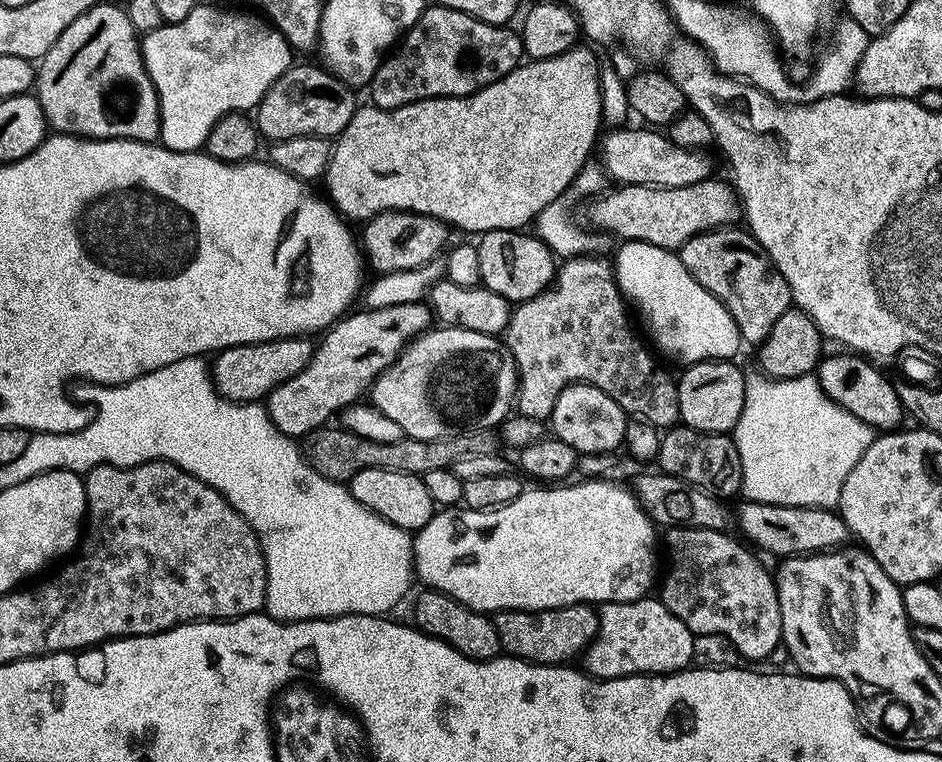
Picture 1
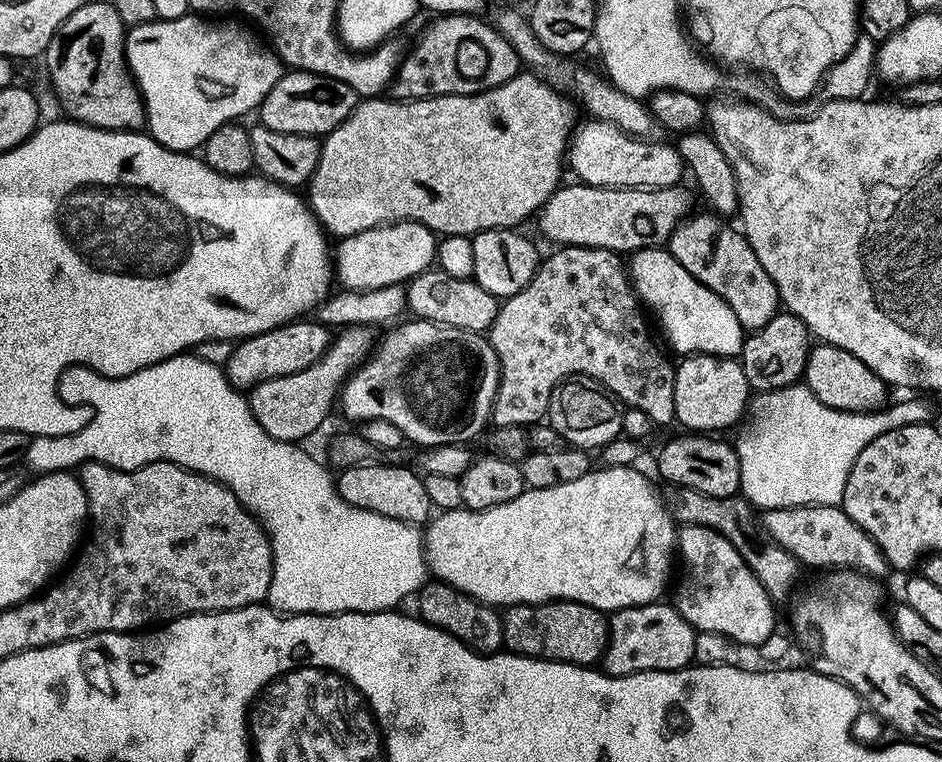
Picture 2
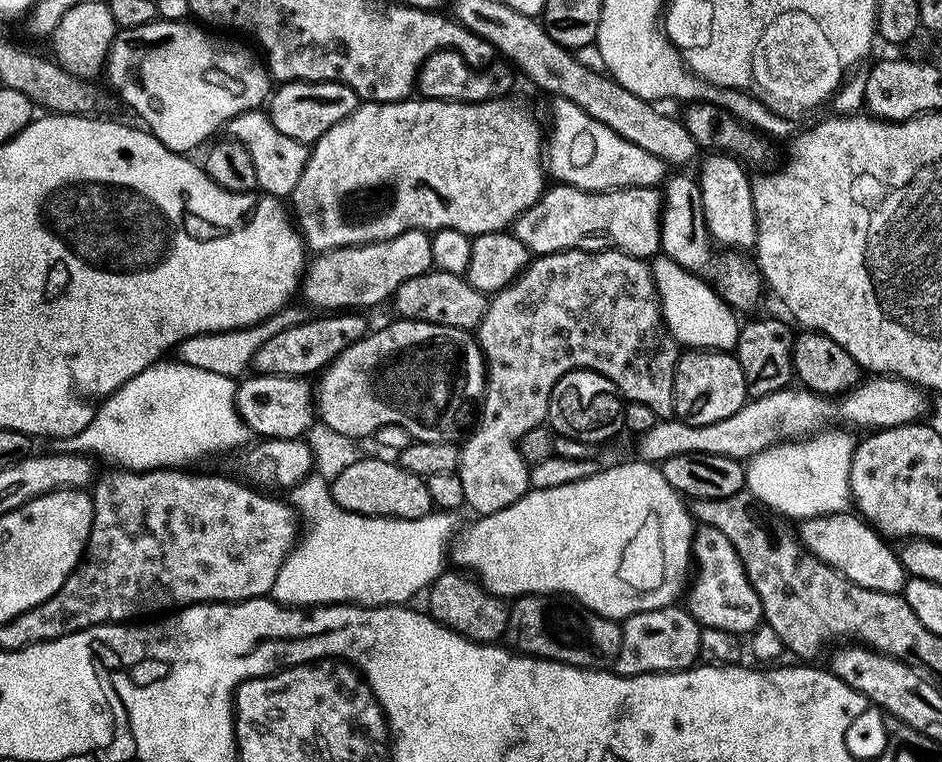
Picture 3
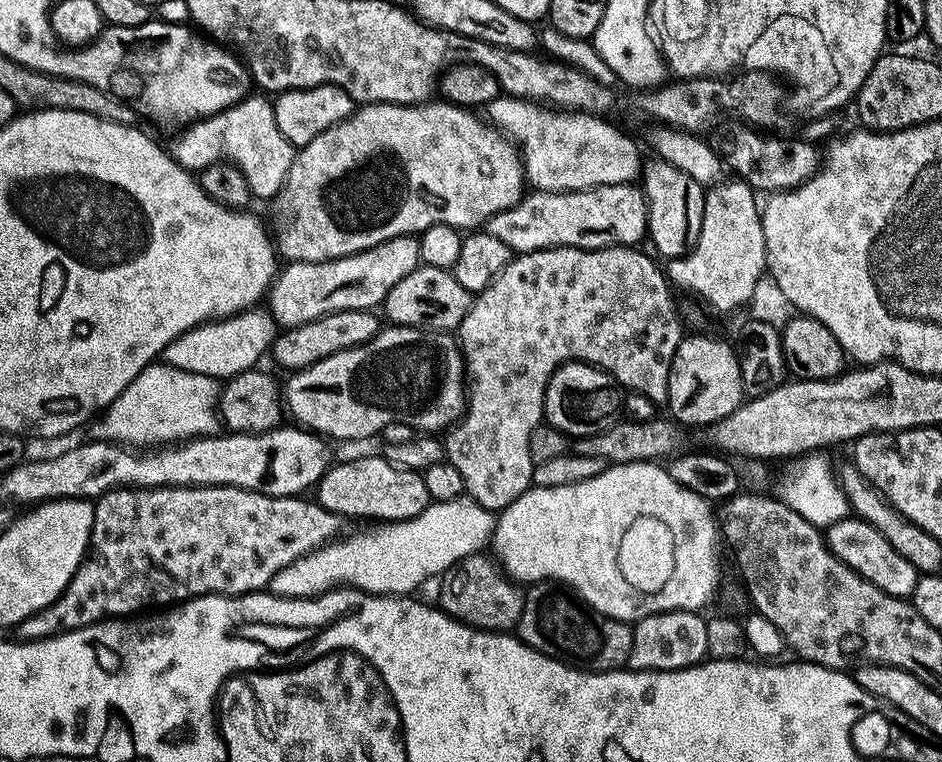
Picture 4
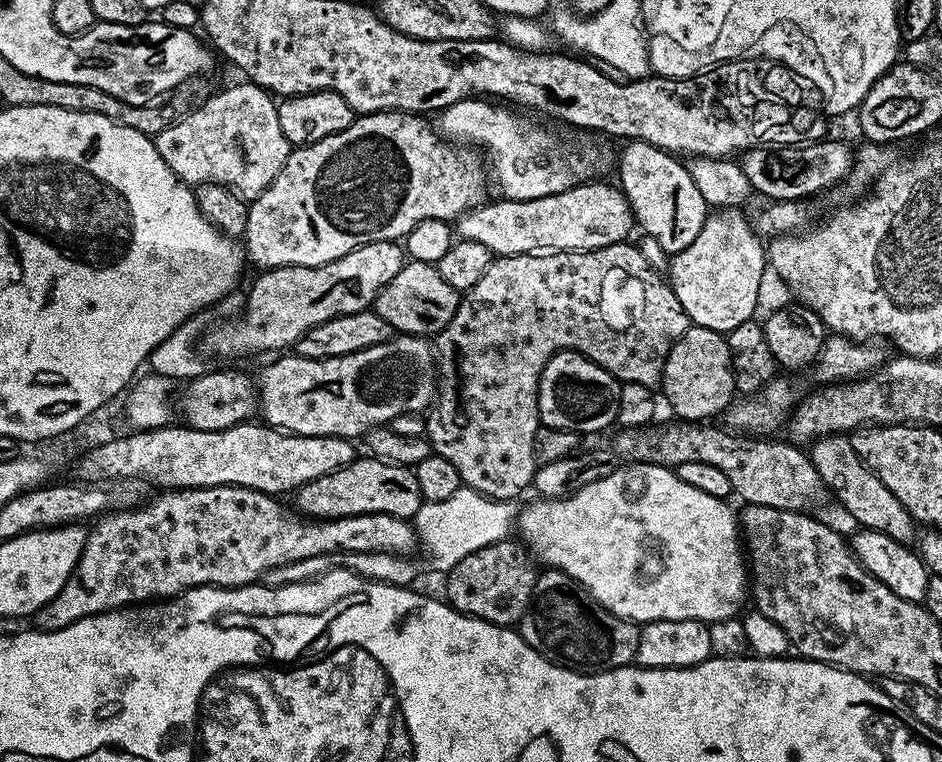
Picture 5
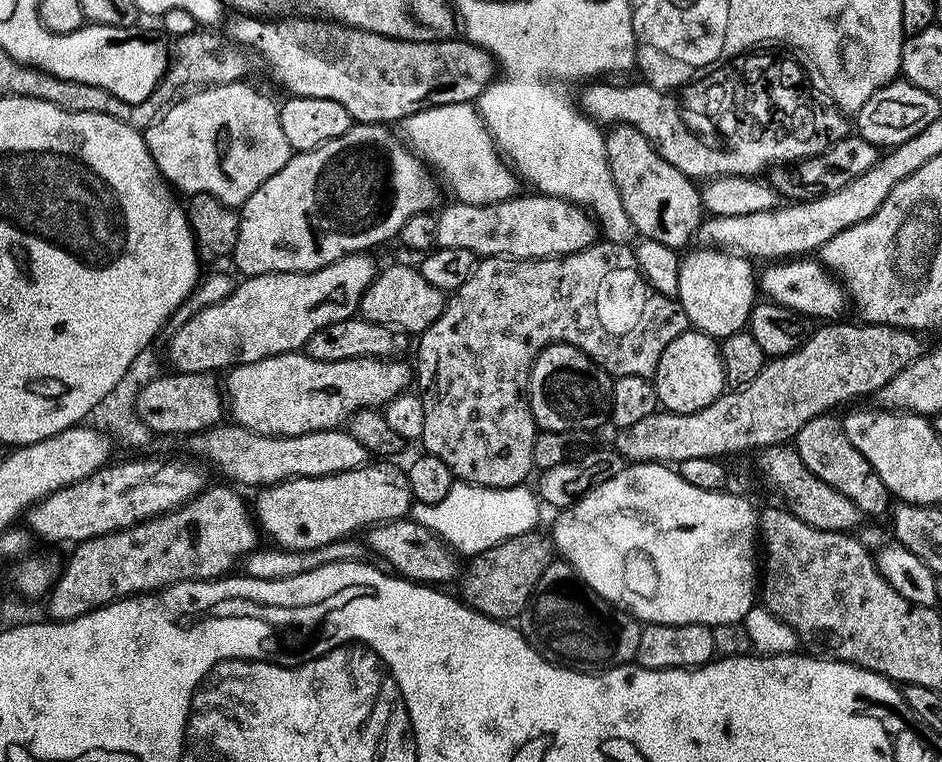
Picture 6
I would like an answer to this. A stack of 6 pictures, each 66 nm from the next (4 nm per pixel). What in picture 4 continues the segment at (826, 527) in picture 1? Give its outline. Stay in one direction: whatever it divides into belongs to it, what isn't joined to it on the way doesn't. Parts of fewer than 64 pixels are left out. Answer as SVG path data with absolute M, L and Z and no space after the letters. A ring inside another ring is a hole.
M847 518L842 521L834 522L826 528L826 539L828 549L833 552L850 570L857 572L866 582L874 582L878 590L882 590L891 596L901 598L911 597L914 586L917 585L917 578L920 573L913 566L909 559L902 558L882 534L874 526L870 526L865 520L859 518Z

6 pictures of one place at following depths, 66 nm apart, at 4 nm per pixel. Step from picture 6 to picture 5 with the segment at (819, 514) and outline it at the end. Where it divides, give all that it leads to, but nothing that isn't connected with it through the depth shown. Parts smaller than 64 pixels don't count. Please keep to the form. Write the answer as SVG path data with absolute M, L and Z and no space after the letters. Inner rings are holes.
M676 421L668 422L666 424L660 424L661 422L651 424L651 425L644 425L642 427L634 427L634 428L625 428L619 429L619 433L617 434L614 442L612 442L612 449L615 454L619 457L622 462L625 463L640 463L640 464L656 464L662 465L664 467L671 467L675 468L678 465L683 464L684 462L708 462L710 466L715 466L720 470L722 473L726 474L728 478L730 478L731 488L733 493L738 497L740 496L744 501L742 501L745 505L754 504L754 505L764 505L764 506L774 506L775 509L789 509L792 512L799 512L811 509L811 504L815 500L816 503L822 503L825 498L828 498L828 491L825 487L824 483L818 476L818 470L814 468L814 464L812 462L811 457L807 451L802 452L799 448L799 445L795 443L789 442L772 442L770 438L757 438L753 436L747 435L740 435L732 433L723 427L716 428L714 424L701 424L698 422L693 421Z

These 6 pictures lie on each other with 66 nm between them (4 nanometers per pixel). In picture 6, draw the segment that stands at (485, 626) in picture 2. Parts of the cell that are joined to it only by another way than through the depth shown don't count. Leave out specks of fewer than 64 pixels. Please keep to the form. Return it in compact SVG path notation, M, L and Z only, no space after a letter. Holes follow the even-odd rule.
M533 530L506 538L467 561L459 581L459 595L469 608L492 620L512 622L519 617L542 578L542 570L546 570L546 566L550 566L554 559L551 539L547 535L539 536L538 533Z

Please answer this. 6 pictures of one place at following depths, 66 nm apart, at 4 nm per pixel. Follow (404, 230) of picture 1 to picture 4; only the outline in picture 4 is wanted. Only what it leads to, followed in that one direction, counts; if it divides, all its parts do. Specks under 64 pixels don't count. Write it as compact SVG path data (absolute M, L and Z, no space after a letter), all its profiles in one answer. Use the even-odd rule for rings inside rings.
M415 235L390 238L373 248L333 260L313 264L294 260L277 271L272 287L268 289L266 308L281 329L296 328L331 312L372 310L383 305L391 288L420 265L420 241Z

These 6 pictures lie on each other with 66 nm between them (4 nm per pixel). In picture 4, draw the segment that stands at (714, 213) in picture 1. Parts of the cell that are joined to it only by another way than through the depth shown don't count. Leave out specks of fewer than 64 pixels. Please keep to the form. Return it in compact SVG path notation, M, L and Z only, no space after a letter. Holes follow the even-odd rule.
M635 183L630 184L603 184L600 188L583 188L577 192L538 192L533 191L531 194L525 195L514 206L510 206L510 210L502 210L498 214L494 214L489 218L486 230L494 238L498 238L501 242L506 242L506 246L511 248L513 253L523 254L525 252L536 252L540 248L615 248L617 246L636 246L645 239L648 230L648 204L644 201L643 191Z

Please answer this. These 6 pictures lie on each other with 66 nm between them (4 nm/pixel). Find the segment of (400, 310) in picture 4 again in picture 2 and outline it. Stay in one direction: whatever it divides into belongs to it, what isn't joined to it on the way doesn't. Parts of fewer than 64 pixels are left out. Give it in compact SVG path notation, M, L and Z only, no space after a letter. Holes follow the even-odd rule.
M429 270L418 274L406 284L408 303L407 311L413 317L428 320L446 328L455 328L461 333L475 332L484 334L491 329L496 321L498 297L482 290L475 280L469 278L459 280L450 278L450 274L439 270Z

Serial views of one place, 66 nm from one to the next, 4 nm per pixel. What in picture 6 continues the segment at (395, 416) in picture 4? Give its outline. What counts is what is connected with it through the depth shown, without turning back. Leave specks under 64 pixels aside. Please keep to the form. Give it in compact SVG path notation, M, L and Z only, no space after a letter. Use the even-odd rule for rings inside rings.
M300 350L295 352L283 352L277 356L267 356L258 362L235 365L235 367L227 373L227 376L229 376L228 388L226 384L226 396L228 399L226 408L230 413L231 419L239 424L241 428L249 428L251 432L257 432L263 436L297 436L298 434L310 434L311 432L325 432L331 428L340 428L341 426L347 425L348 421L352 419L352 415L360 411L361 408L380 410L391 404L393 400L405 395L405 393L411 389L408 387L410 387L411 384L413 387L414 384L413 365L409 363L409 361L407 364L406 361L407 359L404 358L381 358L375 356L374 358L354 358L353 360L343 360L342 362L318 362Z

